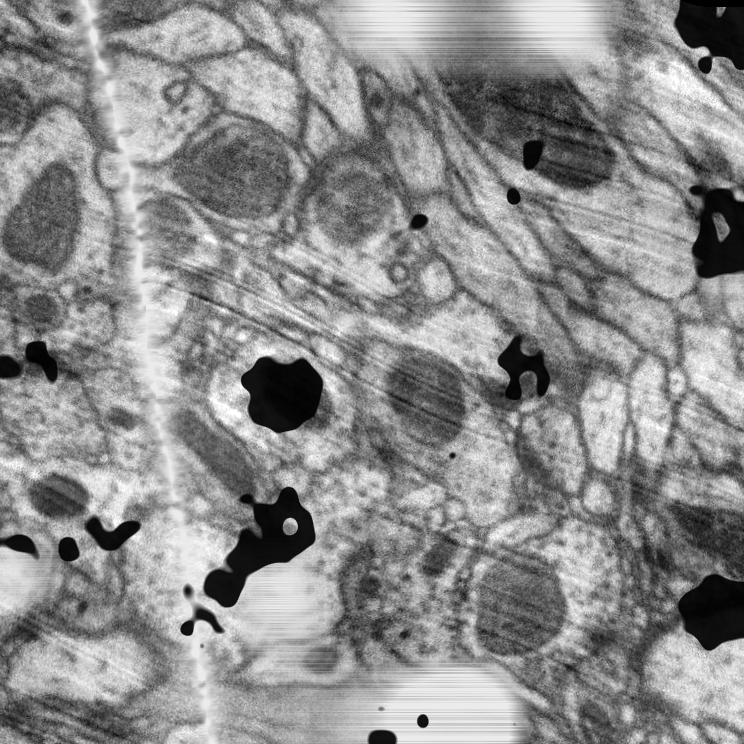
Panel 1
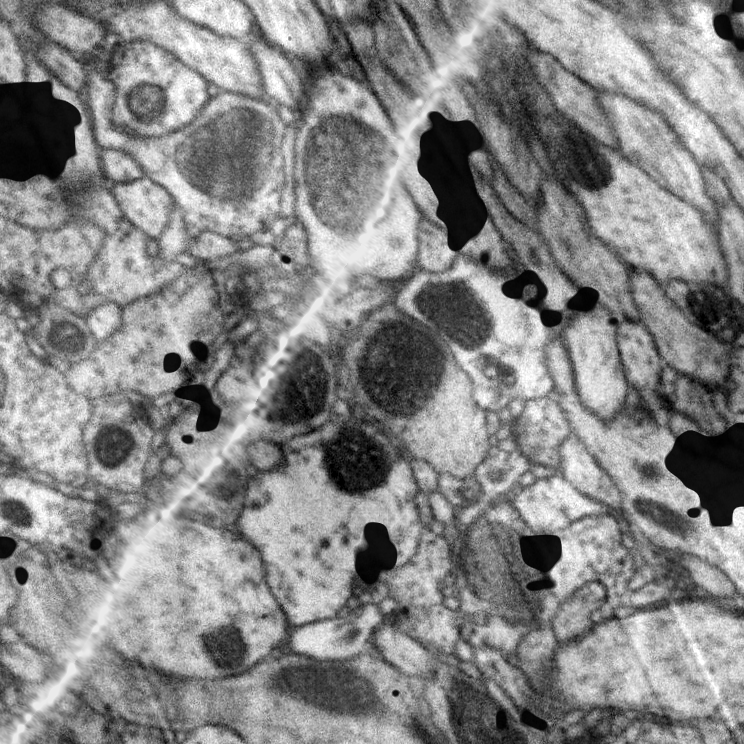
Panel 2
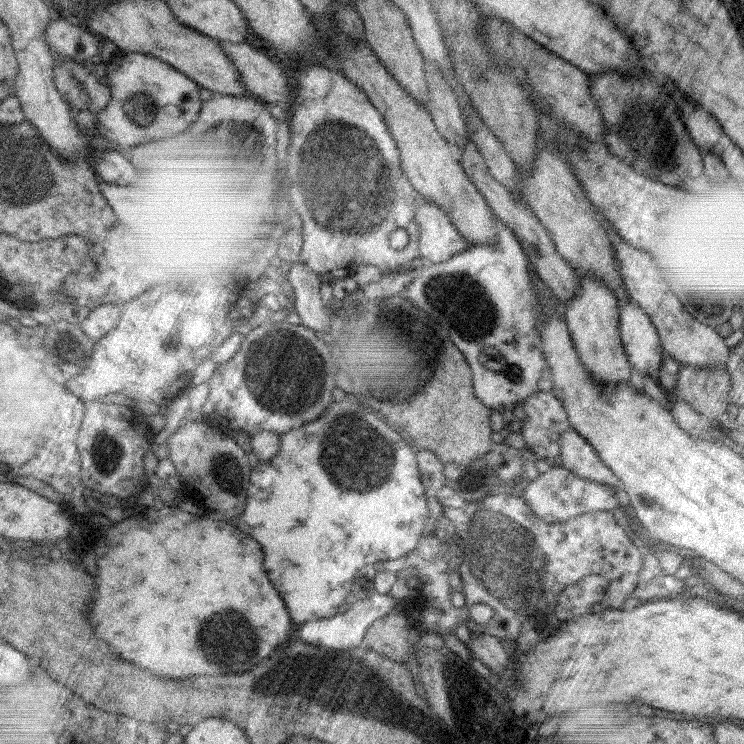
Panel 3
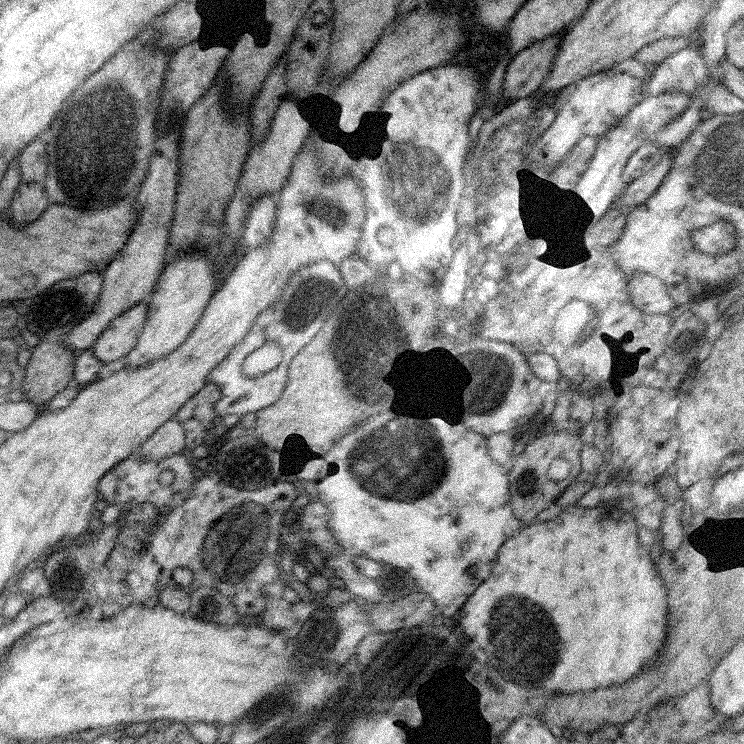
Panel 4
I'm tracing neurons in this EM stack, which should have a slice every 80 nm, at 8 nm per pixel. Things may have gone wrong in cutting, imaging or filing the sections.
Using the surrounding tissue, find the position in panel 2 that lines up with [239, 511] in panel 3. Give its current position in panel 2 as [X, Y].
[235, 517]

